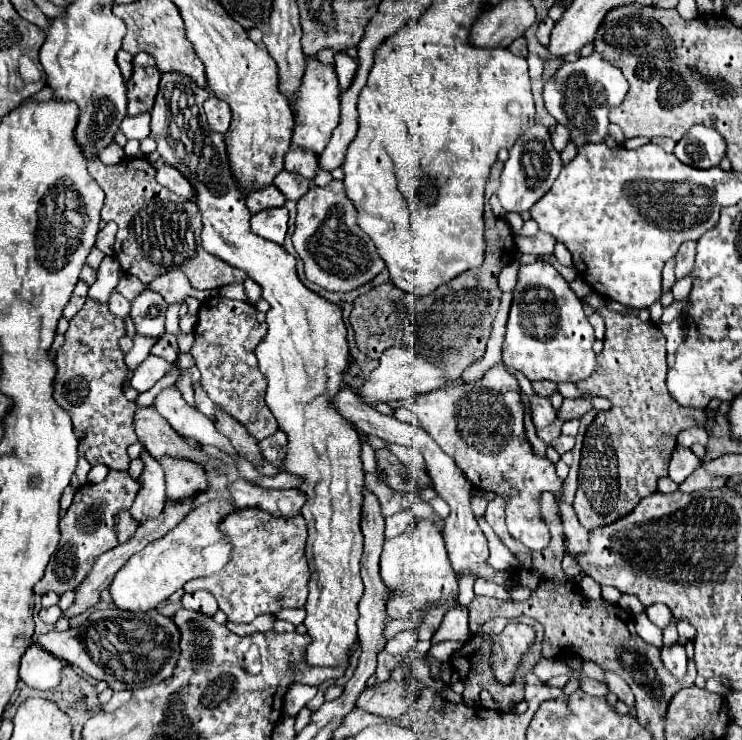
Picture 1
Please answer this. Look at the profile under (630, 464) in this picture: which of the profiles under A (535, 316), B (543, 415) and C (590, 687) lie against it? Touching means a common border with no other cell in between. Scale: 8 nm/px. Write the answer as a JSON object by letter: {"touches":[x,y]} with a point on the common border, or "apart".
{"A":{"touches":[591,373]},"B":"apart","C":"apart"}

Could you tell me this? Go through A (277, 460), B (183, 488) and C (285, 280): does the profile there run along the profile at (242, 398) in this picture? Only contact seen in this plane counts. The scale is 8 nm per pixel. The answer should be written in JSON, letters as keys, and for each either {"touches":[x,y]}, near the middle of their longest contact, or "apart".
{"A":{"touches":[269,435]},"B":"apart","C":{"touches":[266,386]}}

